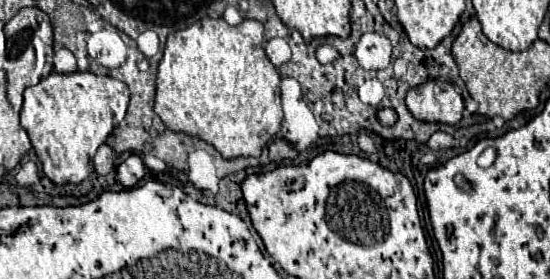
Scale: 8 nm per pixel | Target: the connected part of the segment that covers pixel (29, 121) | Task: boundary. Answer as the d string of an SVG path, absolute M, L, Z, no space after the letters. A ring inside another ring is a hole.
M50 72L36 86L24 90L20 126L26 130L44 174L54 184L80 184L92 174L92 158L110 136L116 116L124 118L128 109L128 86L112 76L92 72L58 74Z

